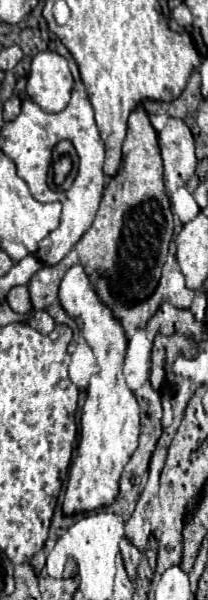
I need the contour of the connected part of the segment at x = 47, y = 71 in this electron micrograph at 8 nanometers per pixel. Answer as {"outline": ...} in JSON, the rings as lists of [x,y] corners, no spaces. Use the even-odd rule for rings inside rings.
{"outline":[[[39,52],[27,76],[27,94],[45,112],[61,112],[69,104],[73,76],[67,60],[57,52]]]}

